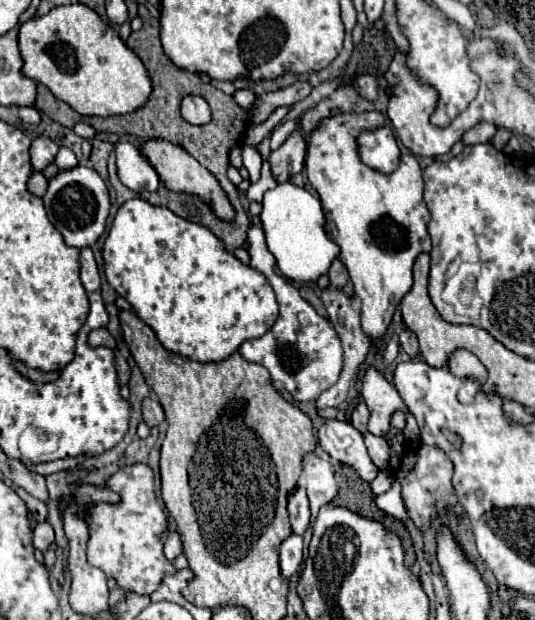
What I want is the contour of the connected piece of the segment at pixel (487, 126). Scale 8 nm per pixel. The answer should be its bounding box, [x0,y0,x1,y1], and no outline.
[463,123,495,145]

